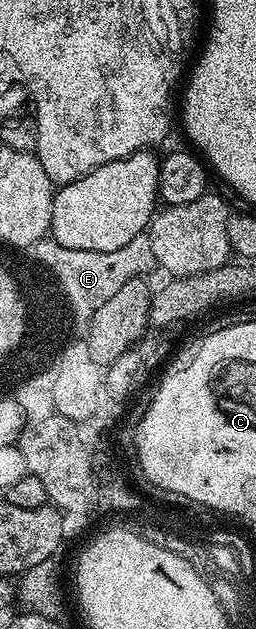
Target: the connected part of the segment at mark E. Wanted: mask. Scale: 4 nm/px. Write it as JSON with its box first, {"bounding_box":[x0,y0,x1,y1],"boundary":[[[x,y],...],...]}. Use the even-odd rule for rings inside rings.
{"bounding_box":[35,235,154,318],"boundary":[[[142,235],[131,239],[127,247],[119,247],[119,251],[75,251],[71,247],[60,248],[52,239],[42,239],[35,246],[37,257],[50,269],[52,280],[63,284],[69,293],[73,309],[78,318],[85,318],[97,307],[107,303],[123,283],[136,277],[144,278],[149,268],[154,268],[153,252],[148,236]]]}

